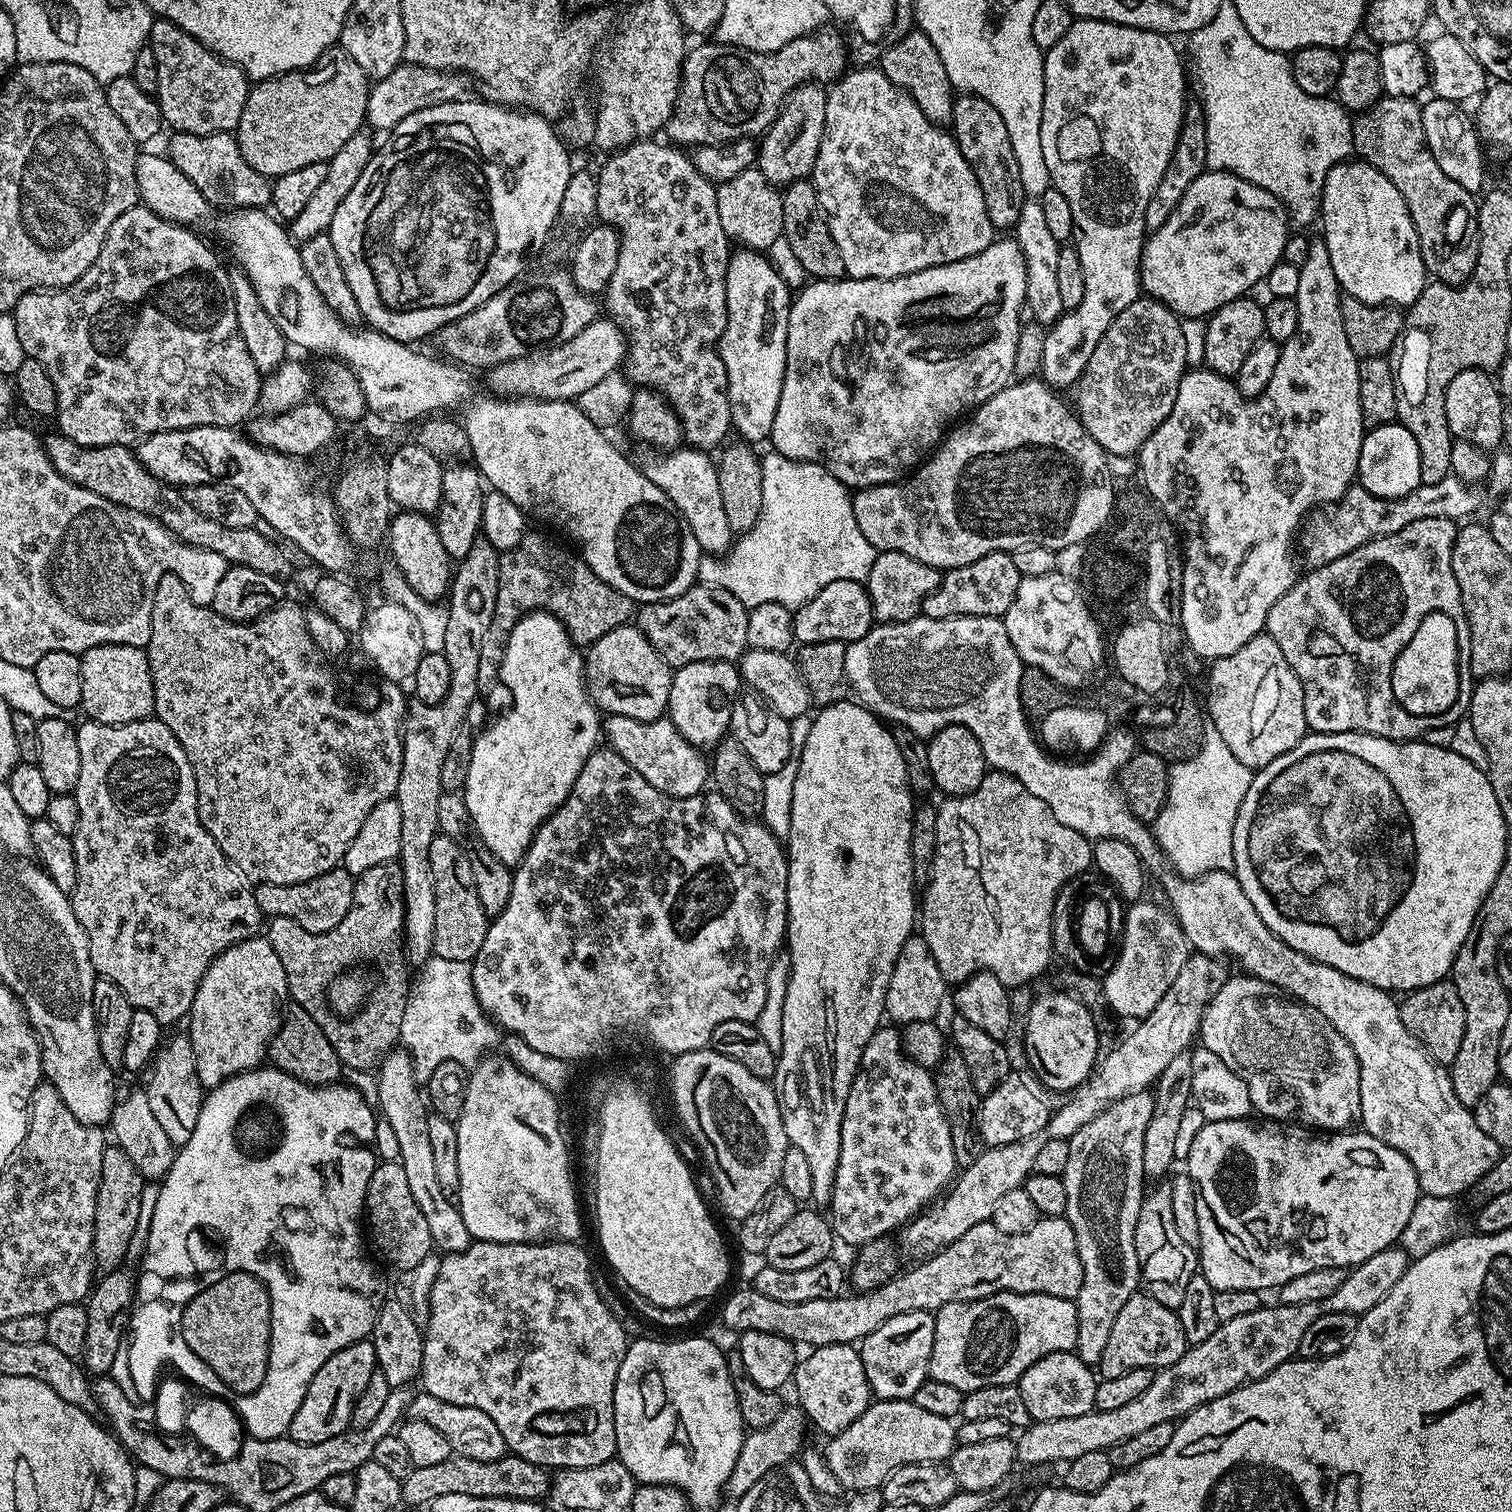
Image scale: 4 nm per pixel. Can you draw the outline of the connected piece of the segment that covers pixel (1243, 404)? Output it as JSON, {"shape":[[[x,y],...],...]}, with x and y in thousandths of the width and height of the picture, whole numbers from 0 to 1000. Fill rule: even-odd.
{"shape":[[[870,157],[867,159],[866,168],[864,173],[859,175],[858,194],[856,197],[858,202],[858,218],[856,218],[856,224],[853,224],[848,228],[845,243],[843,244],[843,250],[840,250],[840,255],[837,255],[835,261],[826,263],[818,258],[817,251],[805,246],[800,246],[798,243],[791,242],[784,245],[782,253],[779,255],[779,263],[776,263],[776,271],[774,271],[771,279],[769,279],[769,282],[766,282],[766,284],[763,284],[761,290],[758,290],[753,300],[754,315],[757,317],[757,324],[760,325],[759,327],[763,331],[765,336],[774,345],[782,358],[780,415],[785,428],[786,426],[789,433],[794,434],[797,438],[810,435],[811,433],[816,433],[819,427],[824,427],[827,422],[834,420],[837,417],[840,401],[843,401],[843,398],[845,398],[845,396],[848,396],[848,393],[851,393],[851,390],[853,390],[853,388],[858,383],[854,359],[856,357],[858,359],[858,353],[864,342],[868,337],[874,335],[880,335],[888,330],[897,317],[898,300],[901,298],[901,290],[903,285],[901,276],[901,266],[898,263],[899,238],[896,234],[896,231],[893,231],[893,226],[890,224],[890,216],[888,216],[886,204],[888,191],[885,184],[882,184],[882,176],[880,176],[880,165],[877,165],[875,158]]]}

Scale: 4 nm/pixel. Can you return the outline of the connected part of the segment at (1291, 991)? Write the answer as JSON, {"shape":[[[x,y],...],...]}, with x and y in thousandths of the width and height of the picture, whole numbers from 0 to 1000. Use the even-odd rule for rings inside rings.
{"shape":[[[775,575],[768,581],[767,585],[772,592],[772,597],[774,603],[780,610],[780,614],[784,618],[786,625],[793,632],[802,634],[813,634],[815,632],[821,638],[822,642],[827,646],[831,646],[844,651],[851,658],[862,662],[872,668],[896,692],[897,702],[899,705],[899,732],[899,743],[901,748],[909,753],[917,755],[917,758],[922,758],[930,766],[933,766],[933,771],[938,776],[939,787],[943,791],[965,792],[965,788],[970,789],[976,785],[981,778],[992,768],[993,760],[988,753],[985,753],[976,743],[976,736],[974,733],[964,729],[964,724],[962,722],[958,707],[952,704],[944,696],[941,689],[930,679],[926,673],[926,664],[921,657],[909,653],[900,648],[888,644],[888,642],[882,642],[882,639],[877,639],[848,623],[835,610],[833,603],[829,602],[827,594],[824,594],[824,589],[819,583],[815,577],[796,577],[788,581],[784,581]]]}

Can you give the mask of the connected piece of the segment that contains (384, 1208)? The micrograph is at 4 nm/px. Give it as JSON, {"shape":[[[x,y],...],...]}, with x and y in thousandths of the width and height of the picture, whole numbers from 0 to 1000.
{"shape":[[[263,767],[249,769],[247,776],[243,782],[241,802],[248,824],[265,841],[274,839],[286,829],[287,823],[282,806],[274,794],[271,784],[269,784],[269,774],[267,774]]]}

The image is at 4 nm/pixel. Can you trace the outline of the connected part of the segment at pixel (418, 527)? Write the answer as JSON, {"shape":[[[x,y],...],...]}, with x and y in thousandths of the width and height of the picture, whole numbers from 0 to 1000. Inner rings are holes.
{"shape":[[[263,338],[257,346],[255,362],[259,364],[261,378],[267,380],[267,384],[280,397],[291,398],[297,394],[300,380],[300,371],[296,370],[295,363],[288,353],[288,347],[280,339]]]}

